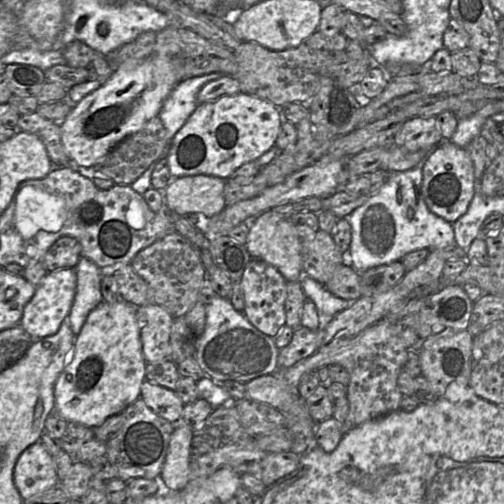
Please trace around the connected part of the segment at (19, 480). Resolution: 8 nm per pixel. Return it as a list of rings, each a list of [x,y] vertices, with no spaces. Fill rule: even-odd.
[[[41,442],[33,443],[19,455],[14,467],[14,484],[23,500],[59,484],[53,458]]]

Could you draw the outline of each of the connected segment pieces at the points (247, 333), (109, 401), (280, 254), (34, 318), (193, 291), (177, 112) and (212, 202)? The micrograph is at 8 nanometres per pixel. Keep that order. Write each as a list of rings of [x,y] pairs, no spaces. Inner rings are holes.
[[[215,296],[206,305],[205,328],[203,333],[197,338],[196,349],[196,360],[206,374],[205,377],[197,381],[199,398],[207,400],[214,409],[220,406],[235,406],[236,400],[222,387],[221,383],[227,380],[247,383],[257,377],[274,374],[278,370],[277,360],[280,349],[276,347],[274,339],[254,327],[244,316],[243,312],[239,312],[233,307],[228,298]]]
[[[104,300],[87,316],[74,340],[73,351],[54,384],[55,411],[67,422],[79,422],[89,428],[100,426],[110,416],[120,414],[140,398],[147,362],[136,320],[136,307],[125,300],[107,303]]]
[[[266,211],[255,217],[249,226],[246,249],[250,256],[274,266],[287,282],[301,280],[303,274],[301,246],[302,240],[289,219],[273,211]]]
[[[74,268],[59,269],[47,272],[42,281],[36,286],[31,300],[25,305],[19,325],[33,339],[42,339],[54,335],[71,310],[76,292],[77,277]]]
[[[176,231],[140,250],[130,264],[147,283],[149,302],[162,306],[174,318],[184,316],[198,301],[202,282],[207,279],[197,251]]]
[[[209,73],[179,81],[165,99],[158,117],[167,132],[168,150],[170,143],[192,115],[199,103],[197,94],[208,82],[223,76],[223,73]]]
[[[190,175],[172,178],[164,189],[165,208],[180,215],[202,213],[211,217],[225,206],[226,179],[210,175]]]

